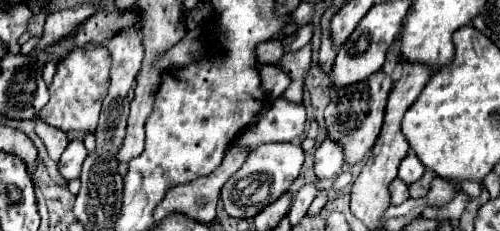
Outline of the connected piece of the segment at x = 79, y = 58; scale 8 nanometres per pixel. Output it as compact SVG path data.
M86 44L84 48L76 48L70 52L54 74L54 82L48 86L50 100L38 114L46 124L60 128L68 140L84 140L88 132L94 134L98 126L98 116L102 110L102 100L108 94L110 84L110 52L106 46Z

